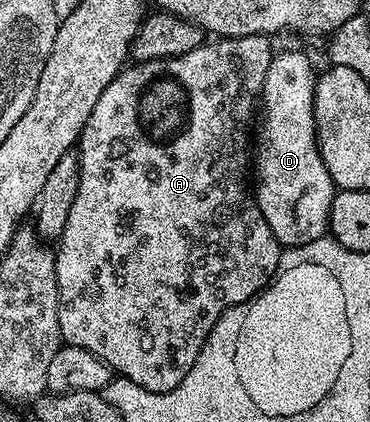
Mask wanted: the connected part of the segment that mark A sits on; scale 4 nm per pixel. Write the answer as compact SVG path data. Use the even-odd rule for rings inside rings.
M250 35L248 37L234 37L233 39L217 38L215 41L205 42L203 47L194 49L190 53L182 53L178 57L170 59L151 59L145 63L128 65L121 70L120 74L102 89L102 97L98 97L98 105L94 105L94 113L86 121L86 125L80 131L78 140L78 154L80 156L80 176L78 177L78 195L74 197L74 206L70 208L70 218L66 220L66 229L58 240L56 252L56 276L58 277L58 325L60 326L60 337L65 344L78 346L80 349L89 350L94 356L100 358L106 366L110 367L117 376L134 381L134 385L142 385L147 391L169 391L174 389L190 373L210 329L220 319L220 315L234 305L244 303L248 299L259 295L269 283L272 282L276 270L280 267L280 242L274 237L270 225L266 225L266 217L262 217L260 207L256 204L253 188L250 186L250 135L248 139L248 126L252 123L252 110L257 110L258 100L261 98L266 81L266 73L272 64L274 48L273 40L267 35Z

